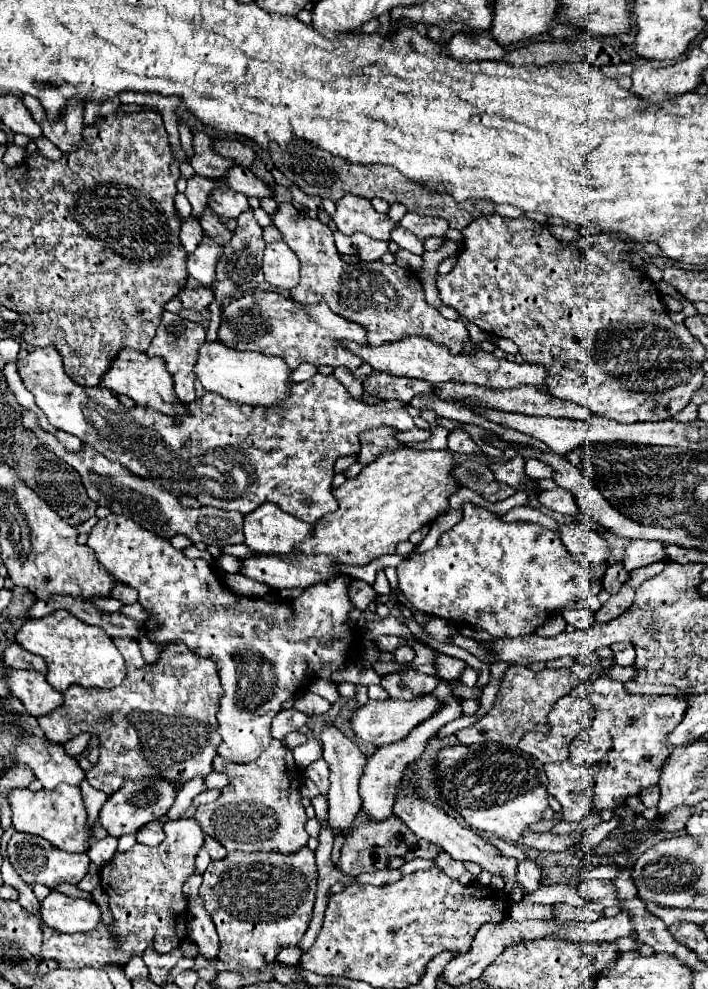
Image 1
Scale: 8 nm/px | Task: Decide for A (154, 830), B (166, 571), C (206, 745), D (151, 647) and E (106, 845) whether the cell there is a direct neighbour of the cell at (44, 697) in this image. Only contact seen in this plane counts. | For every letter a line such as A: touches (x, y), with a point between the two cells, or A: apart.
A: apart
B: apart
C: touches (54, 709)
D: apart
E: apart

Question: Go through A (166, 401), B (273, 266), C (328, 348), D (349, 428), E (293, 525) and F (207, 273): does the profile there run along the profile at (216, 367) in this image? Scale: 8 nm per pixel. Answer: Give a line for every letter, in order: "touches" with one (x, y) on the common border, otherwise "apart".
A: apart
B: apart
C: touches (256, 352)
D: touches (247, 402)
E: apart
F: apart

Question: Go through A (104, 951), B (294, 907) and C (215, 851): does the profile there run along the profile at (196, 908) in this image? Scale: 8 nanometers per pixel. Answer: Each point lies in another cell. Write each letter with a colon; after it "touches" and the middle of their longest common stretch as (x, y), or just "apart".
A: touches (187, 929)
B: touches (213, 923)
C: apart

